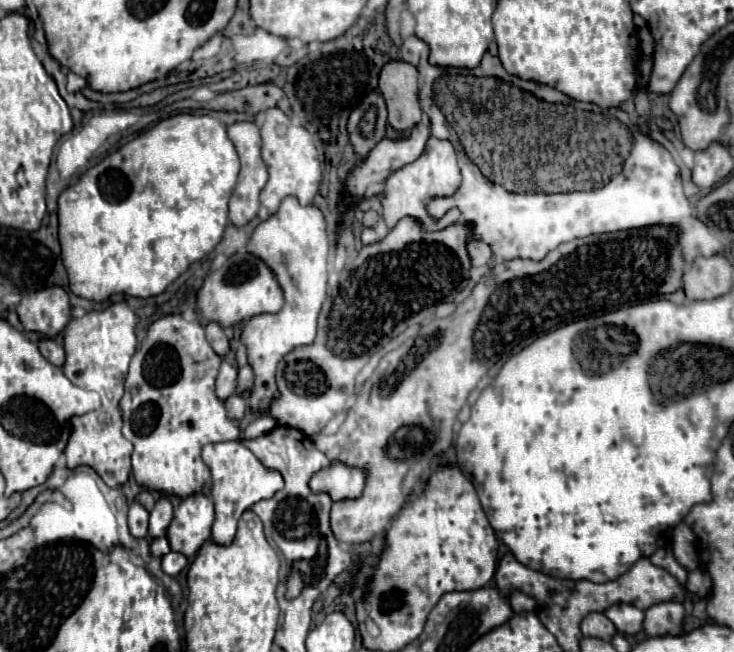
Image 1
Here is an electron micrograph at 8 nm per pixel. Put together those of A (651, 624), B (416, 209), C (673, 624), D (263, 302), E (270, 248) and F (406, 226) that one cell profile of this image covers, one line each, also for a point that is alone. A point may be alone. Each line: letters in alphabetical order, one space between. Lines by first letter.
A C
B
D
E
F

